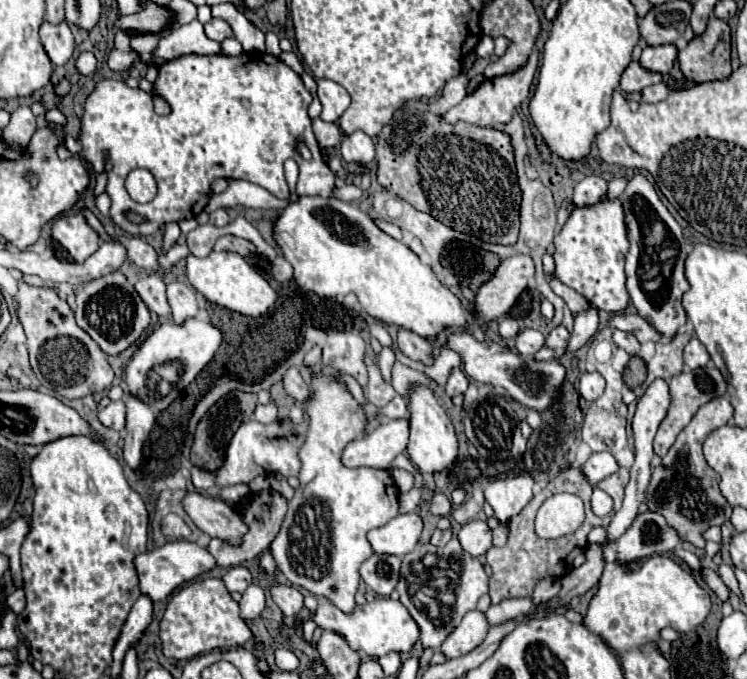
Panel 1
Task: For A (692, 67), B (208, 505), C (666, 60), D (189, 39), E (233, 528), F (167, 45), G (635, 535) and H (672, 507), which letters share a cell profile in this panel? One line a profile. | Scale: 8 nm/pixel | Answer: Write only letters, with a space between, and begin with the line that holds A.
A
B E
C
D F
G
H

